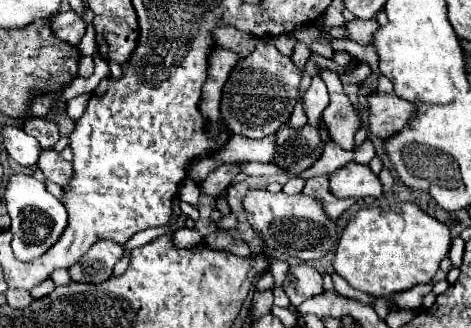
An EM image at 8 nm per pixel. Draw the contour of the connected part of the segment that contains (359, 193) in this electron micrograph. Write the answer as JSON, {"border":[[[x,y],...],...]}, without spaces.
{"border":[[[350,162],[330,174],[330,190],[338,198],[380,198],[382,184],[368,166]]]}

